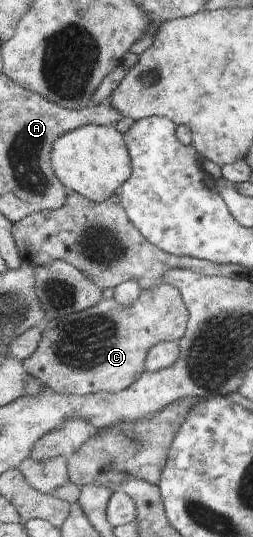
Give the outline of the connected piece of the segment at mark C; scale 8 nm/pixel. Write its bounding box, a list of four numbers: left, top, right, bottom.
[21,283,188,394]

